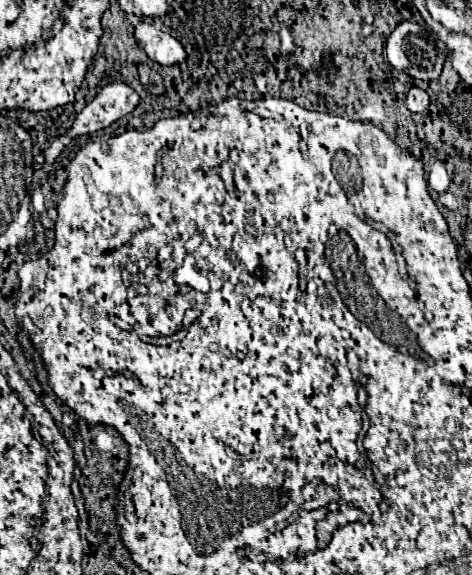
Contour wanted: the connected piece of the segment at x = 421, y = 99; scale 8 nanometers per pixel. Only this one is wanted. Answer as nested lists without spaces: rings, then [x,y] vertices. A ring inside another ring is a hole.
[[[412,87],[412,89],[408,91],[408,95],[406,95],[406,107],[408,107],[410,111],[422,113],[422,111],[428,109],[428,105],[430,105],[430,97],[428,97],[428,93],[426,93],[424,89]]]

